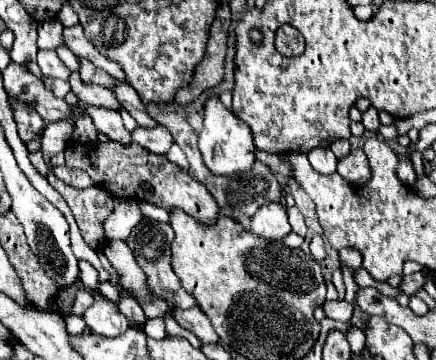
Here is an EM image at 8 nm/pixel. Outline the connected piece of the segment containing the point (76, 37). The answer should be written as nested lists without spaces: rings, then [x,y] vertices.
[[[80,24],[72,26],[72,28],[64,28],[62,32],[62,44],[68,46],[76,56],[82,56],[82,58],[88,58],[94,66],[106,70],[112,78],[116,80],[126,80],[124,78],[124,72],[120,70],[120,66],[104,56],[100,56],[100,52],[96,52],[96,48],[92,46],[92,42],[84,36],[84,30]]]

